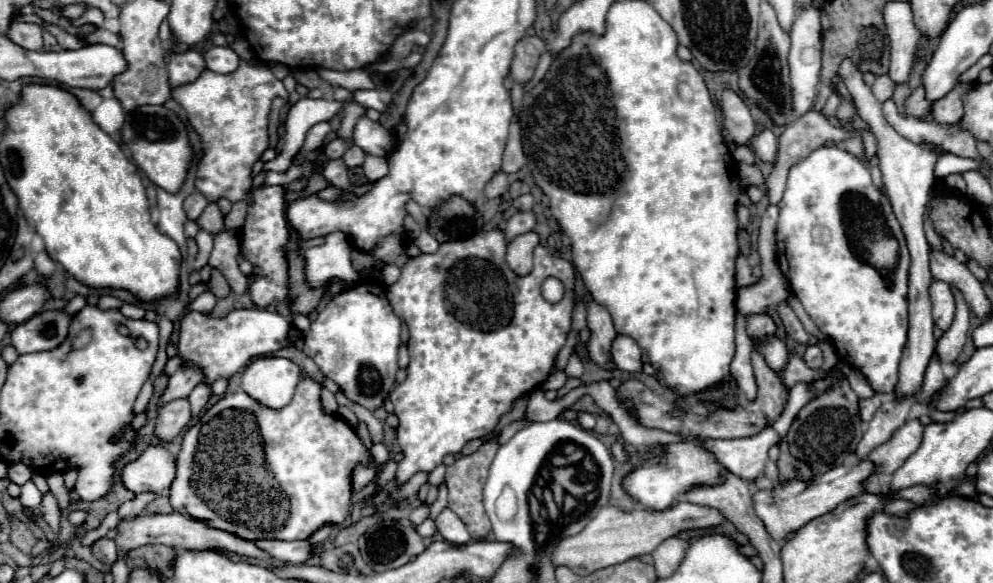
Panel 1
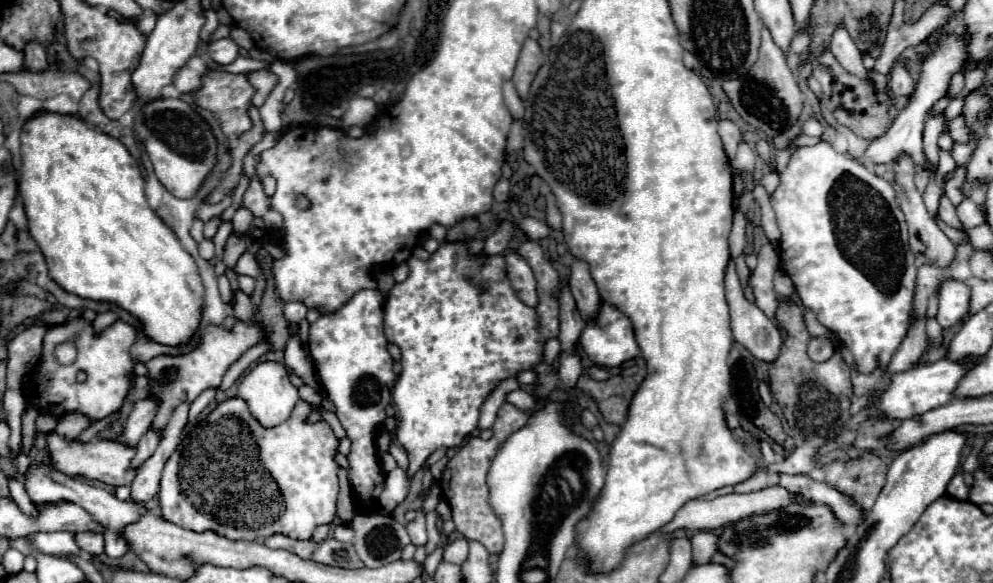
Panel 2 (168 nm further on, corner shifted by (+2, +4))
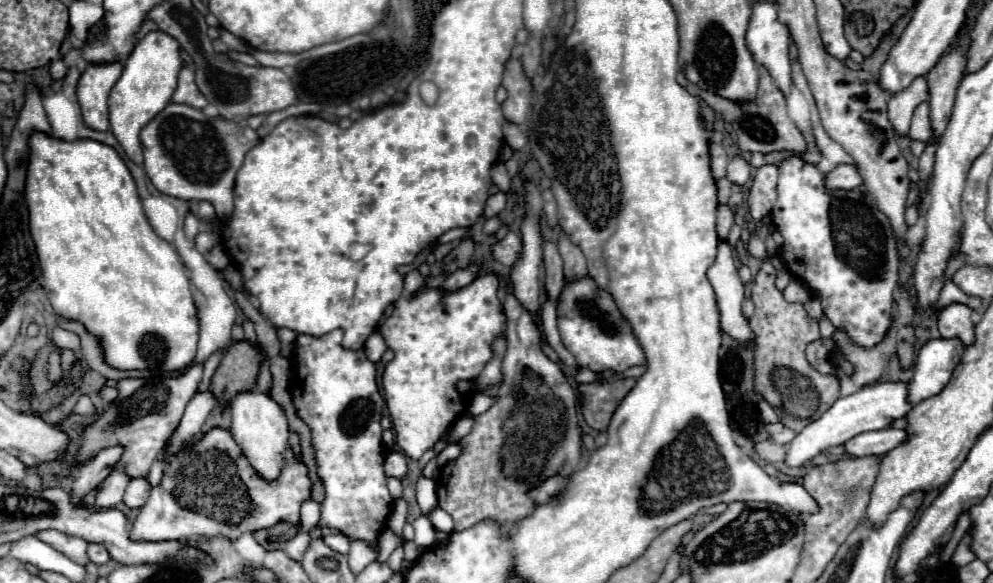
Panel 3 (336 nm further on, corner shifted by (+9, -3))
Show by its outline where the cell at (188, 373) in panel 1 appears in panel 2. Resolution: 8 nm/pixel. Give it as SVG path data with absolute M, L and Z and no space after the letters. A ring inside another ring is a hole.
M147 397L141 399L133 405L133 411L129 413L123 433L117 437L119 443L127 445L127 447L135 447L137 441L141 439L141 435L145 435L145 431L149 431L149 425L153 421L153 415L157 411L157 399L155 397Z

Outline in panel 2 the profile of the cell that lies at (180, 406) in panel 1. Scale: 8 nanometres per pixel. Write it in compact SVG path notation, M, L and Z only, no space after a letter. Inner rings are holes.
M149 429L149 431L139 439L139 443L137 443L137 447L135 447L135 457L131 459L131 467L141 467L141 465L153 455L153 451L157 449L159 439L161 439L161 433Z

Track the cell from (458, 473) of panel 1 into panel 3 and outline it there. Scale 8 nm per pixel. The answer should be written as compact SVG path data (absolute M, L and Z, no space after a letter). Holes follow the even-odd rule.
M514 294L506 296L504 312L508 316L508 330L506 330L508 348L502 360L504 382L498 392L498 402L488 412L476 416L472 432L460 442L464 446L464 452L454 462L442 468L438 478L440 480L438 502L440 508L452 516L456 532L472 528L482 520L494 520L500 526L502 536L508 538L516 528L516 524L532 512L532 502L526 496L526 490L520 490L520 482L536 484L542 478L548 478L556 472L562 472L564 476L572 474L580 460L582 432L576 416L576 394L568 384L560 366L544 354L542 350L544 338L534 312L528 312Z

